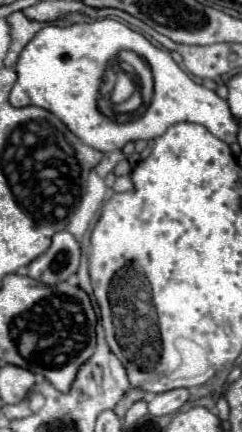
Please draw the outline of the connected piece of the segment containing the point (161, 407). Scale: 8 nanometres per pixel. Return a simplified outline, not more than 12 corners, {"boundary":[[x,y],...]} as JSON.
{"boundary":[[187,389],[157,393],[149,403],[151,415],[171,415],[187,399]]}

